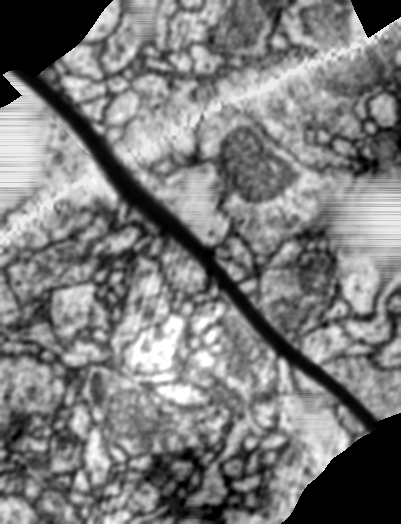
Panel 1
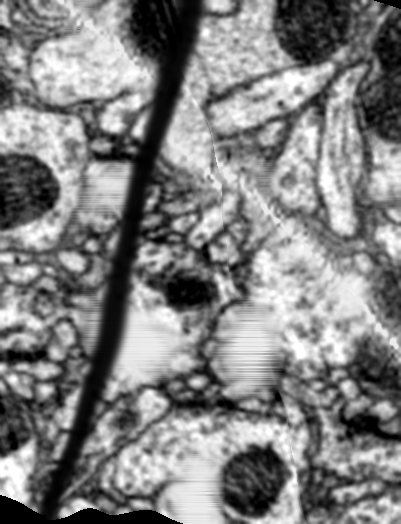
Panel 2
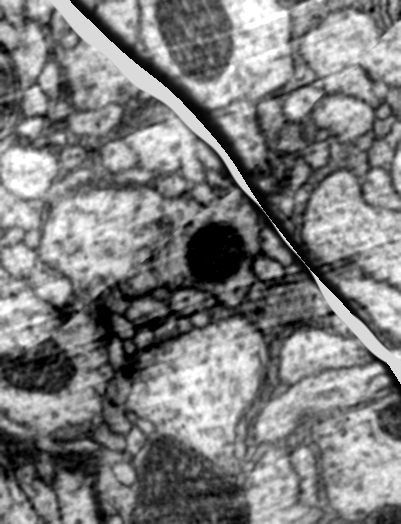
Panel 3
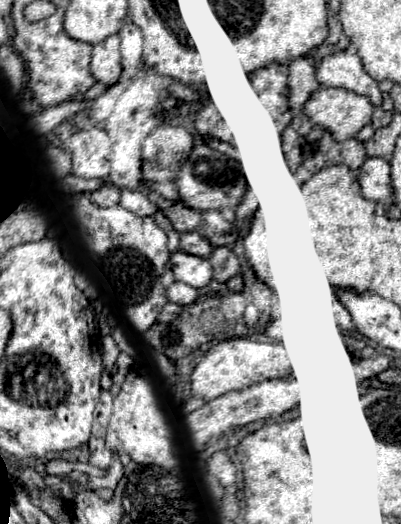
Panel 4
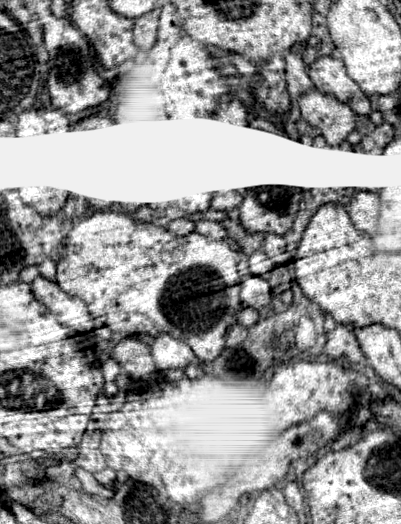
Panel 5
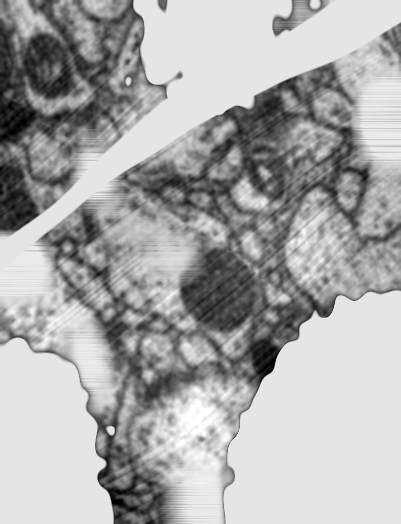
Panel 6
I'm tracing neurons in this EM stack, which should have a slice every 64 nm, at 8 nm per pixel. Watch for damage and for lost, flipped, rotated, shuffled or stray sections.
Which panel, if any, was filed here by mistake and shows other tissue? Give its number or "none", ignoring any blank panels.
1

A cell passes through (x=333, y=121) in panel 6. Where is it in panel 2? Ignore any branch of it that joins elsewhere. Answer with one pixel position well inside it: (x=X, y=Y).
(x=112, y=118)

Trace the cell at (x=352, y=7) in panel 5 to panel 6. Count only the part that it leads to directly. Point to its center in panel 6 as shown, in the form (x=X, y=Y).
(x=366, y=64)

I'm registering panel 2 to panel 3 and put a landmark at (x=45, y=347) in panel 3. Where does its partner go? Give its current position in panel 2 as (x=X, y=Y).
(x=236, y=467)

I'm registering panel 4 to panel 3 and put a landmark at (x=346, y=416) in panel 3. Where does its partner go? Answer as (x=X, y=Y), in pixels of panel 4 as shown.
(x=270, y=431)

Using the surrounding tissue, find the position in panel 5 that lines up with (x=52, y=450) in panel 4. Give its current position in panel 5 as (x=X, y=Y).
(x=39, y=445)

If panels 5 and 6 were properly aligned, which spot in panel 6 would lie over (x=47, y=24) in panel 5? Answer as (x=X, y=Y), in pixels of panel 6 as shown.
(x=21, y=15)

